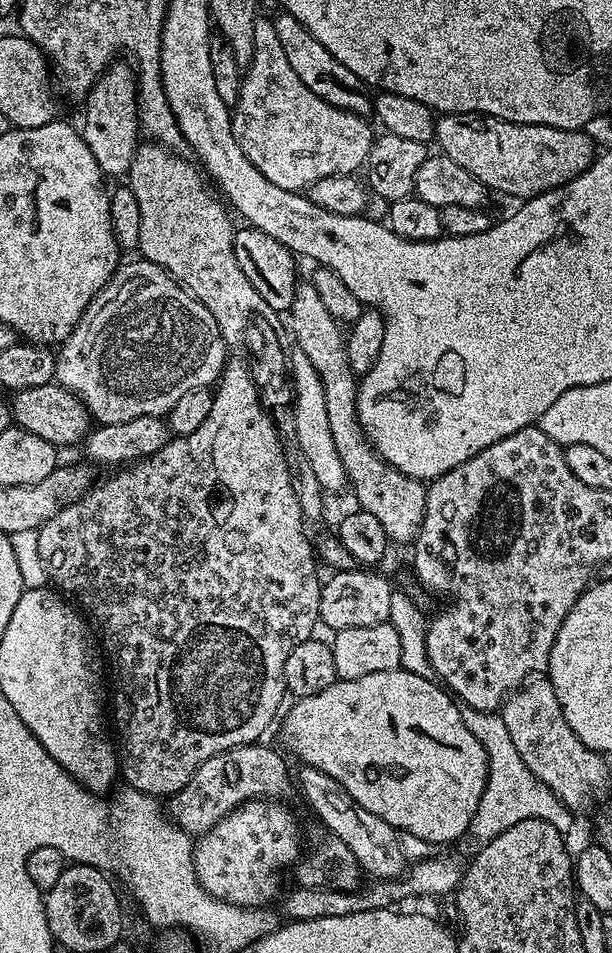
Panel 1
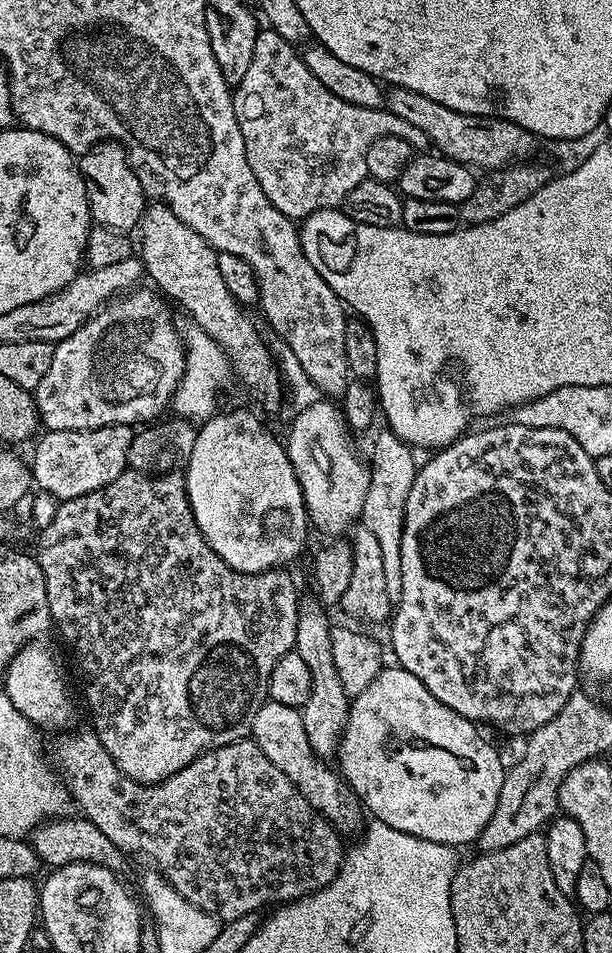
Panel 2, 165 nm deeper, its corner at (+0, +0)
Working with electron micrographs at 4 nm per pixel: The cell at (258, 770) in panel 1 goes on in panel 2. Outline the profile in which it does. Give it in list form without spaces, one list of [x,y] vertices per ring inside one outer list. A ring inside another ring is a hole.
[[[72,730],[61,735],[64,737],[56,744],[56,760],[54,759],[55,767],[68,788],[68,795],[71,796],[73,805],[79,809],[84,819],[94,822],[94,826],[98,826],[98,830],[102,830],[102,834],[106,834],[106,838],[114,842],[114,846],[129,854],[141,852],[142,855],[149,856],[157,864],[153,865],[160,875],[169,880],[178,890],[178,894],[186,898],[186,902],[198,906],[198,910],[215,916],[221,922],[230,921],[251,912],[259,913],[260,908],[266,907],[267,904],[283,906],[293,900],[300,900],[303,896],[309,896],[311,892],[322,890],[327,884],[334,882],[334,878],[340,873],[346,855],[346,844],[344,848],[343,842],[340,841],[343,840],[341,833],[324,820],[322,814],[318,814],[314,806],[306,802],[306,798],[302,798],[298,786],[294,786],[294,782],[290,782],[290,778],[286,778],[286,774],[282,774],[282,770],[278,770],[278,766],[274,766],[274,762],[270,762],[270,758],[266,758],[266,754],[262,754],[262,750],[258,750],[258,746],[250,738],[235,740],[221,748],[212,748],[209,752],[203,752],[197,760],[190,762],[190,766],[178,770],[178,774],[166,778],[161,784],[139,784],[118,768],[114,758],[110,758],[110,754],[106,754],[106,746],[102,746],[95,731],[76,731]]]

